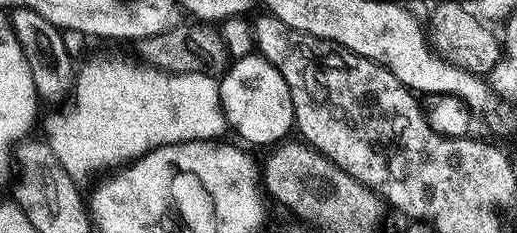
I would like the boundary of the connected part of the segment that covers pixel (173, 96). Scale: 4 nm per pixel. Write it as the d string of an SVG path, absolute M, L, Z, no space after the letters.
M106 58L103 62L90 62L86 67L79 69L76 74L76 83L72 91L72 101L74 100L74 111L61 122L60 119L54 118L46 126L45 137L52 148L52 152L56 154L56 158L63 165L64 171L75 180L78 184L84 183L86 177L93 170L106 170L109 166L121 167L123 164L129 164L136 158L142 157L143 154L150 150L155 150L161 146L171 146L177 142L192 142L195 140L214 140L219 136L227 133L226 114L222 111L222 100L218 91L219 79L211 76L206 72L199 73L174 73L171 70L164 70L153 64L143 64L138 62L125 62L122 58Z

